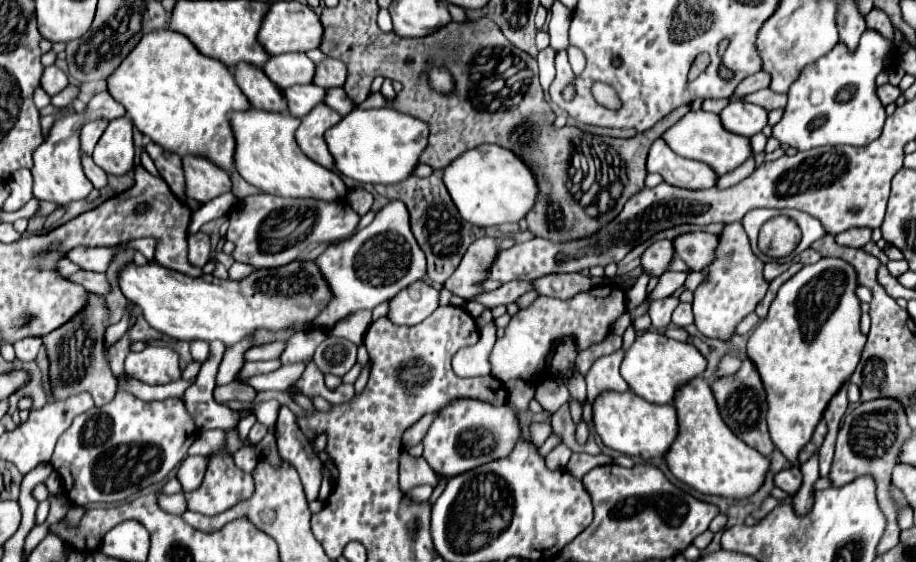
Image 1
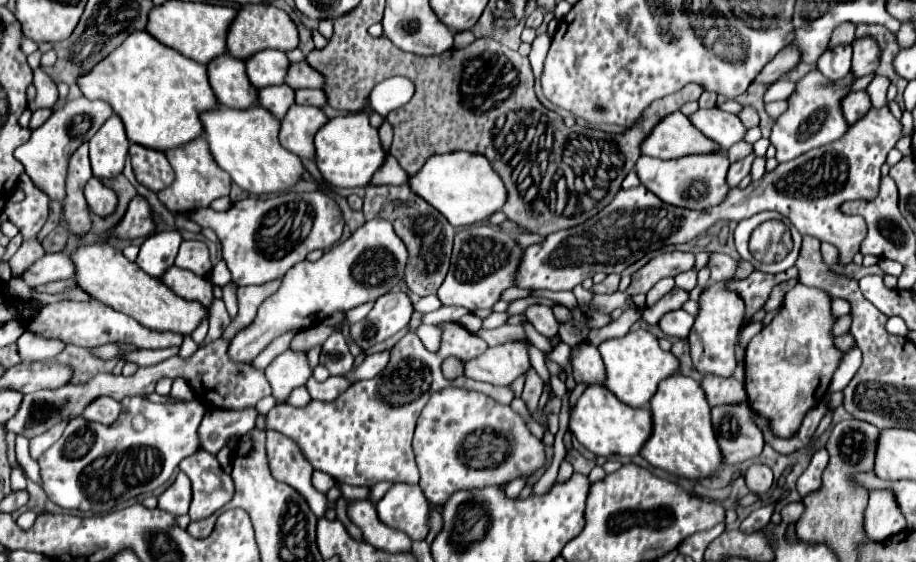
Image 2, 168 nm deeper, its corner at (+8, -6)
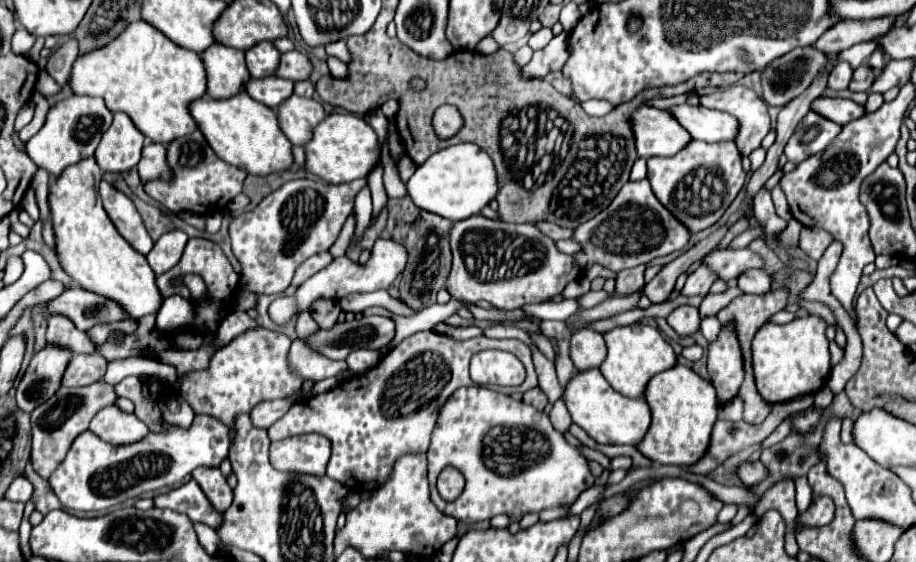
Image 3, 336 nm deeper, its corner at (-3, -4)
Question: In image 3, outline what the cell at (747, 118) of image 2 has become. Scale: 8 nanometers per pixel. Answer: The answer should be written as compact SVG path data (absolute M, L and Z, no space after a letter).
M730 85L726 89L714 89L700 95L700 105L726 111L738 119L740 127L734 143L740 155L750 155L754 149L758 149L770 131L768 105L748 87Z

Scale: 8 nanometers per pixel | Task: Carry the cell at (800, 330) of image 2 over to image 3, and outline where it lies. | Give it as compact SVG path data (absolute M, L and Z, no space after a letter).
M814 315L794 319L788 325L762 325L756 331L752 339L752 369L762 399L772 405L822 389L830 373L830 353L824 331L826 323Z

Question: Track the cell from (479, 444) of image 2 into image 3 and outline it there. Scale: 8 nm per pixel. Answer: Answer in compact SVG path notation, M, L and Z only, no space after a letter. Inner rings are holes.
M474 385L458 389L446 401L446 407L442 407L442 415L438 417L438 427L434 429L428 449L428 481L432 489L432 501L438 511L470 525L488 521L494 515L508 515L512 521L520 521L526 513L540 513L544 509L564 505L570 507L584 489L594 485L594 475L590 473L588 459L576 447L568 445L564 435L552 427L544 411L538 411L522 401L514 401L508 395ZM446 465L456 467L466 479L462 495L452 503L446 503L436 491L436 477Z

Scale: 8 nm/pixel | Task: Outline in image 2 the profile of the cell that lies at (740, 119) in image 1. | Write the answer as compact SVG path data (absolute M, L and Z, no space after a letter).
M719 107L713 109L699 109L689 117L699 131L721 145L723 151L727 151L731 145L741 141L747 133L747 127L739 121L737 115L721 111Z

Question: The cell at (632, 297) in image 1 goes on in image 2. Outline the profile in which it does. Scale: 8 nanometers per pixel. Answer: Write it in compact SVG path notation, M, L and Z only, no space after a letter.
M581 343L581 349L573 353L573 377L577 383L585 385L603 385L607 379L605 365L597 347L591 343Z

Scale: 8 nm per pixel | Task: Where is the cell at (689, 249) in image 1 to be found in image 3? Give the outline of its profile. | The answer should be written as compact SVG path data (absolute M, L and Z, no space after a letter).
M764 269L762 271L746 271L746 275L738 277L738 287L744 293L752 293L752 295L766 295L772 289L772 275L768 275Z

